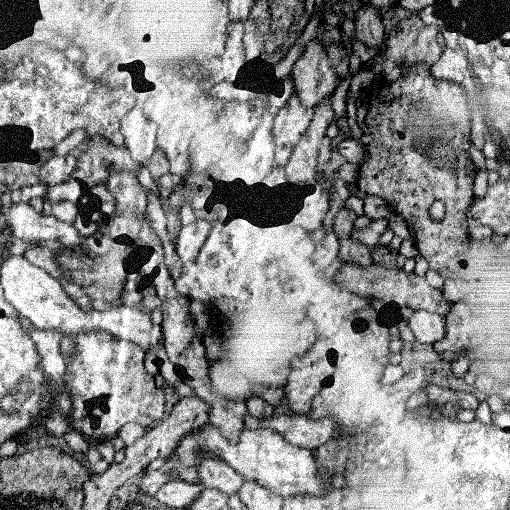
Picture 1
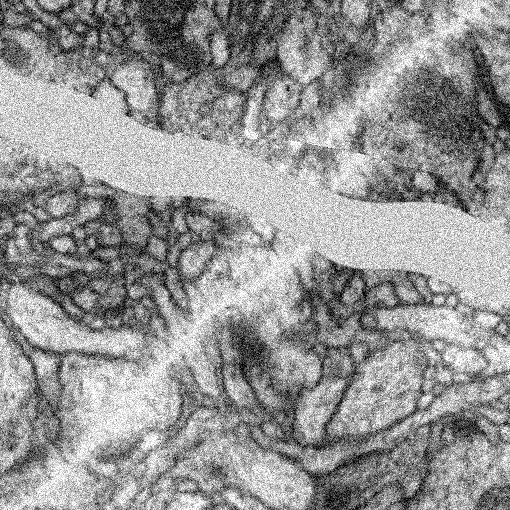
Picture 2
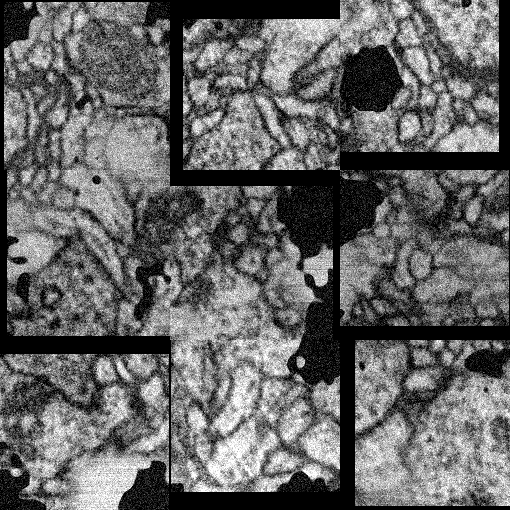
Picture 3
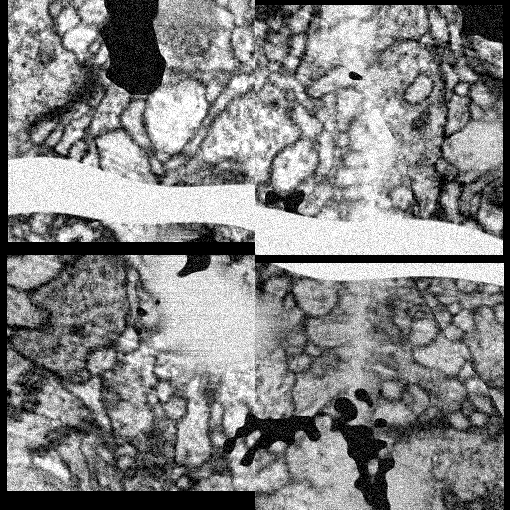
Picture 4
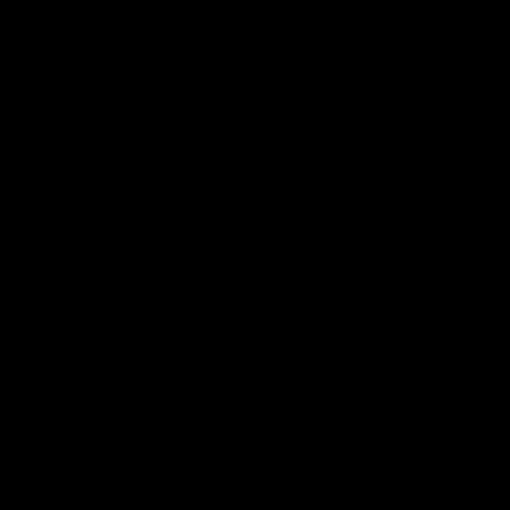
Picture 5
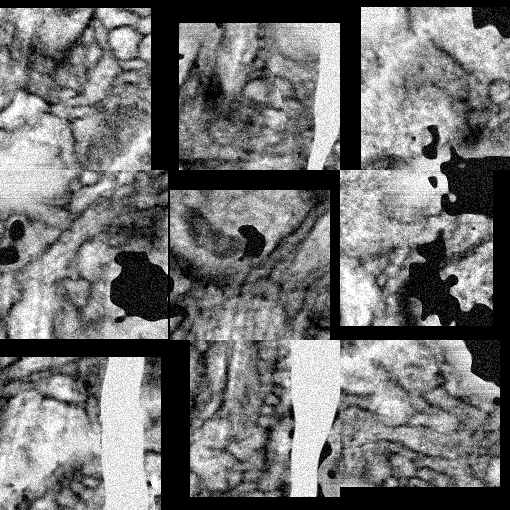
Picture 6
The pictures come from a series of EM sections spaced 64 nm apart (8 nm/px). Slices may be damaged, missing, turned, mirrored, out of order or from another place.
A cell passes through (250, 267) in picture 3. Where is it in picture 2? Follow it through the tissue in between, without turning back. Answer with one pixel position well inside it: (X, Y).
(309, 173)

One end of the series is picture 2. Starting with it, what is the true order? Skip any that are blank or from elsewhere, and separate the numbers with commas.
2, 1, 6, 4, 3

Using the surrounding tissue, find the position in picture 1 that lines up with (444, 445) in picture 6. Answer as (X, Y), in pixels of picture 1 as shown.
(337, 86)

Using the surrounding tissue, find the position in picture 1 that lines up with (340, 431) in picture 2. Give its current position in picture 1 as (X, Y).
(330, 405)

